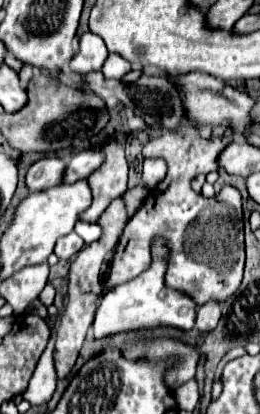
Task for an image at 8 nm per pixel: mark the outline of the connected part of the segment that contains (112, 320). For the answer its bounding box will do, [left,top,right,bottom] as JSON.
[90,241,196,339]

